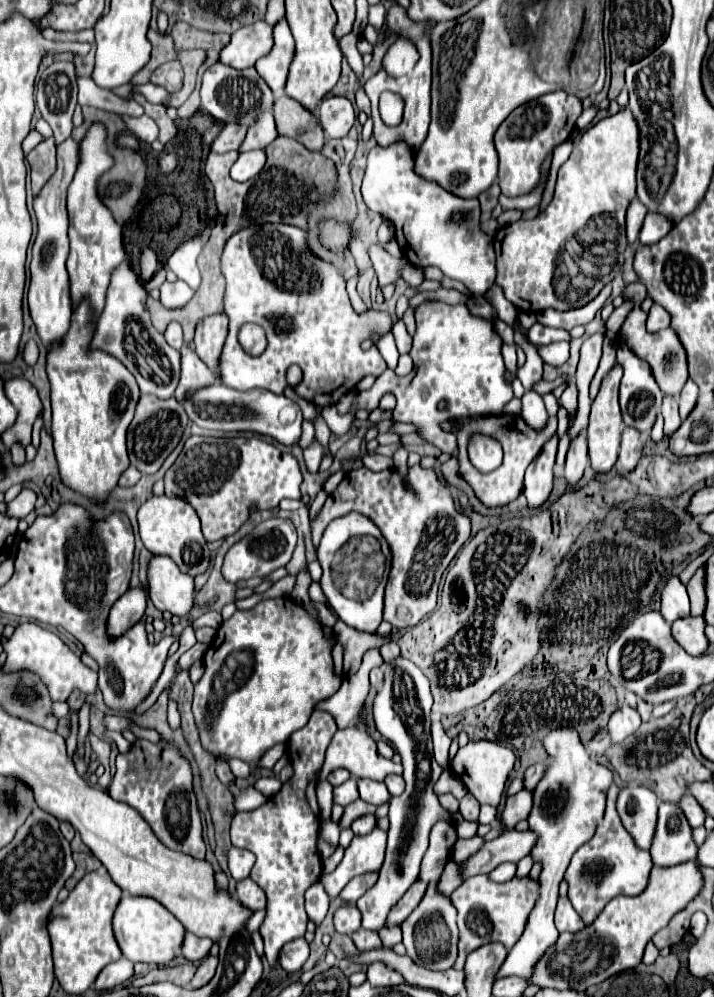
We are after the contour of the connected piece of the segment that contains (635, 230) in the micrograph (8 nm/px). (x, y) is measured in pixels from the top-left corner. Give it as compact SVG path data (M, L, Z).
M633 200L633 204L629 206L629 212L627 212L627 240L629 240L629 244L633 244L639 238L639 230L643 226L645 214L647 214L645 206L639 200Z

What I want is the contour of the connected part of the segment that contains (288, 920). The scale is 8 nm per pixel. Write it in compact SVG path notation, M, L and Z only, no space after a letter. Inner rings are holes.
M315 710L307 726L297 730L287 746L295 768L293 778L285 782L283 788L257 810L237 812L231 824L233 846L247 848L257 856L251 878L267 894L267 918L259 932L265 942L265 958L269 966L277 964L279 952L287 942L305 934L309 922L303 906L303 894L321 876L321 856L315 846L319 832L319 806L315 796L315 784L319 780L319 770L325 760L327 746L335 732L337 726L333 716L329 712Z

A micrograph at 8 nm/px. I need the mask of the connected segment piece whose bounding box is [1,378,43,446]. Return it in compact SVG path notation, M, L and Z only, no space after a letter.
M13 378L5 382L5 394L17 406L19 418L17 418L17 426L9 428L9 432L5 432L1 440L7 446L11 446L13 442L23 442L23 446L27 446L31 442L31 426L35 418L43 412L43 404L39 400L37 388L25 378Z

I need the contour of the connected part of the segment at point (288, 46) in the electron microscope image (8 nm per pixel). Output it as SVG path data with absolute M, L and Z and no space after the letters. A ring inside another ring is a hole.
M281 20L275 30L273 30L273 52L269 52L269 56L261 58L255 68L259 72L259 76L269 84L269 88L273 90L273 94L279 98L283 96L283 88L289 76L289 66L295 58L295 40L289 32L289 26L285 20Z

